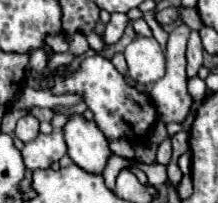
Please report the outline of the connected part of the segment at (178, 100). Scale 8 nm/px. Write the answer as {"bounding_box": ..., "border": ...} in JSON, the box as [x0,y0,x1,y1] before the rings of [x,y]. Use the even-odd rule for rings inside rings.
{"bounding_box":[152,25,192,123],"border":[[[178,25],[166,43],[166,75],[152,83],[152,101],[158,119],[184,123],[192,111],[192,97],[186,91],[186,43],[190,29]]]}

